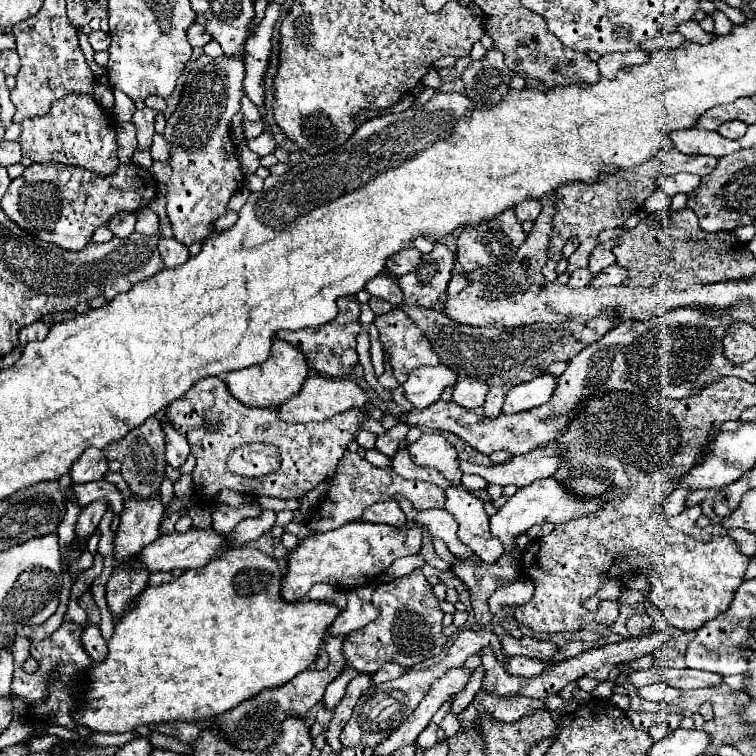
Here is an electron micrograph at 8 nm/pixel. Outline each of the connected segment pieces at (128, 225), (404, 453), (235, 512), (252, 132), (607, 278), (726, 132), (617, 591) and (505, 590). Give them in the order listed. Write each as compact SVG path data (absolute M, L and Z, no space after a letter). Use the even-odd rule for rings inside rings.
M120 213L120 217L114 217L108 223L108 229L116 237L128 237L134 231L134 223L136 223L136 213Z
M402 447L396 451L396 455L390 459L392 461L392 469L404 477L404 479L420 479L420 481L430 481L442 489L446 489L450 483L444 475L440 475L436 469L430 469L430 467L418 467L416 463L412 463L410 455L408 455L408 449Z
M218 503L216 509L212 511L212 519L214 519L214 529L218 533L230 533L240 519L244 517L258 517L260 515L260 509L254 507L254 505L244 505L244 507L238 507L238 509L232 509L230 505L224 505L224 503Z
M244 121L242 125L244 125L244 135L246 135L248 141L250 141L250 139L256 139L256 137L262 133L262 129L264 129L264 123L262 123L262 121L256 121L256 123Z
M614 263L612 267L606 267L600 275L596 275L590 285L594 287L604 287L604 285L622 285L626 279L628 279L628 269L626 267L620 267L618 263Z
M734 119L734 121L724 123L718 131L720 131L720 135L724 135L724 137L738 139L738 137L742 137L742 135L746 133L746 129L748 129L748 125L746 125L746 123L740 123L738 119Z
M612 579L612 581L608 581L608 583L604 583L602 587L600 587L600 591L596 593L596 597L601 600L610 599L612 601L617 601L617 598L622 594L622 583L620 581L616 581L616 579Z
M518 579L516 583L498 589L498 591L488 599L490 611L492 611L492 613L498 613L502 605L522 605L522 603L528 603L530 597L532 597L532 593L534 593L532 581L528 581L528 579Z

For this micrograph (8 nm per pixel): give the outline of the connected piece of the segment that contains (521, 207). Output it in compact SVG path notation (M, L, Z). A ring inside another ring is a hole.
M524 199L524 203L518 203L514 207L516 211L516 219L522 223L522 221L534 221L540 213L540 203L536 199Z

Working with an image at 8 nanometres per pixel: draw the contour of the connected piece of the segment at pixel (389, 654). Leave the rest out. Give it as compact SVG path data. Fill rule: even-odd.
M414 569L406 577L378 585L372 595L372 605L380 615L366 627L350 633L344 641L344 657L350 667L374 675L388 661L396 661L410 669L416 663L442 653L446 645L446 637L442 635L444 613L440 611L440 601L434 597L422 569Z

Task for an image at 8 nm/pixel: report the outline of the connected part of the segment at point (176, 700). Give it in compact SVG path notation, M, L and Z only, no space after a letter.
M228 547L226 551L222 551L218 557L212 557L204 567L200 569L188 569L184 571L178 579L158 585L158 587L146 587L140 595L134 597L132 607L122 613L120 617L114 619L114 633L108 641L108 655L104 661L96 663L94 667L88 667L82 675L80 675L80 683L74 689L74 707L72 707L72 717L78 725L88 727L90 731L96 733L126 733L132 731L140 725L162 725L162 723L194 723L200 719L208 719L208 717L216 717L232 707L236 707L238 703L242 703L244 699L260 693L266 687L278 687L282 683L288 683L292 677L296 677L300 671L310 669L310 665L314 663L314 659L318 657L318 647L326 635L326 629L330 627L330 623L336 619L340 611L334 605L328 605L324 601L310 601L310 599L302 599L298 603L286 603L280 597L280 569L276 565L276 561L268 555L264 555L258 549L250 549L250 547Z

